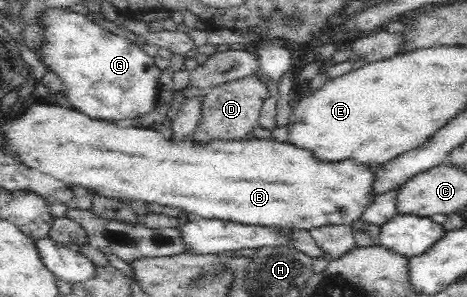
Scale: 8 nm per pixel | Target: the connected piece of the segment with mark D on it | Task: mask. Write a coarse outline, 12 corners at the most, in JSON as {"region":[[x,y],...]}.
{"region":[[256,75],[203,93],[193,139],[246,139],[268,89]]}

